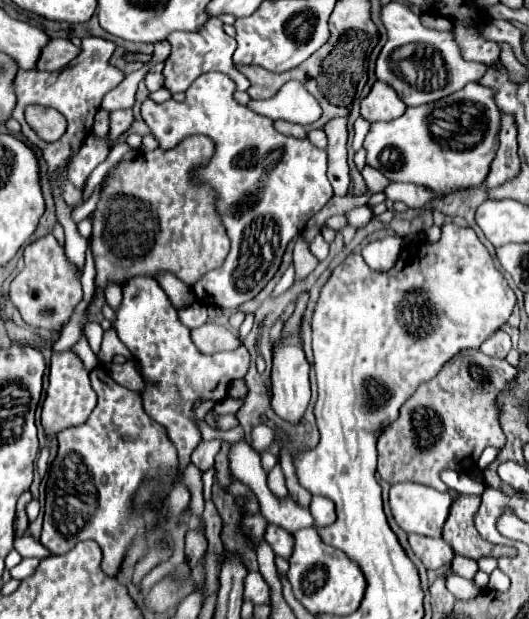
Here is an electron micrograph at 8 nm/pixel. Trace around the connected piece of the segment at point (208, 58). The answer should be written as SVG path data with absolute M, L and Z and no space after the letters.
M211 18L209 26L203 26L203 30L199 30L199 34L175 32L167 40L171 44L171 54L165 60L163 76L165 76L165 88L169 92L185 92L187 86L197 76L201 76L205 72L223 72L237 84L237 90L247 90L249 88L247 78L241 72L237 72L235 64L233 64L233 52L237 48L237 40L225 34L223 22L219 18Z

